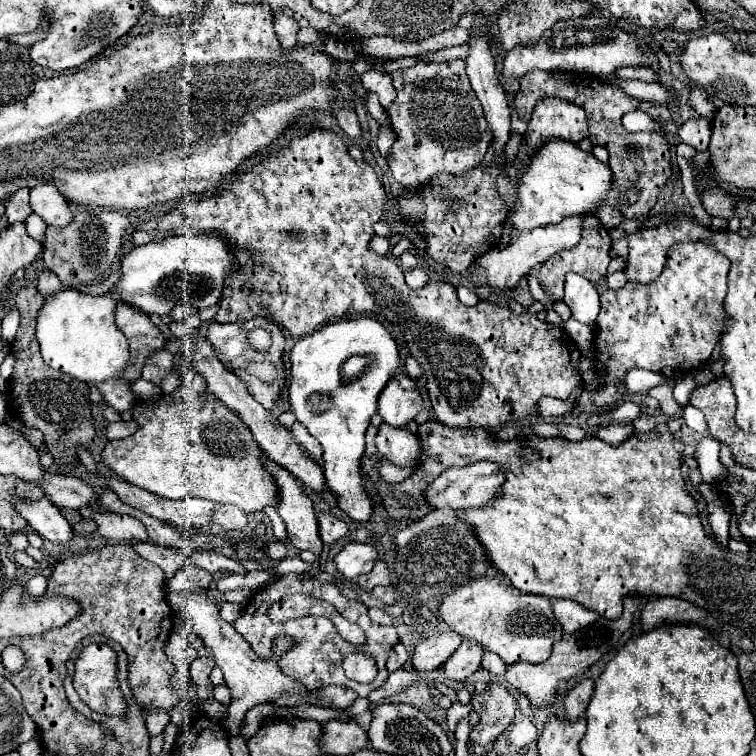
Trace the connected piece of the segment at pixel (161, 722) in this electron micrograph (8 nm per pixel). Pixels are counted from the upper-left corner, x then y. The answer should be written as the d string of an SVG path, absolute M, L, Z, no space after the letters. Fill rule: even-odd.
M160 709L150 711L146 715L146 731L148 731L148 735L150 737L160 735L164 731L164 727L168 725L168 721L170 721L170 715L166 711L160 711Z

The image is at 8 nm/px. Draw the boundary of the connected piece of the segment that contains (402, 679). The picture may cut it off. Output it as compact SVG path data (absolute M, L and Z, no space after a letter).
M398 669L398 671L394 671L394 673L388 675L386 683L384 683L380 689L376 689L376 691L372 691L372 693L368 695L368 701L370 701L370 703L380 703L380 701L384 701L386 697L392 697L392 695L404 691L404 689L406 689L408 685L412 685L414 681L418 681L418 673L416 673L416 671Z

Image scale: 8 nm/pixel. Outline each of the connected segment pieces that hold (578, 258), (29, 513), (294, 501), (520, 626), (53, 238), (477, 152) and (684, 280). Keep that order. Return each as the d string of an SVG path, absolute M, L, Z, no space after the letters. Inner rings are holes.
M596 215L582 217L582 239L580 239L580 243L576 247L572 247L572 249L562 249L562 251L554 253L542 265L542 269L540 269L540 283L542 283L542 287L546 289L546 293L552 299L562 299L562 295L564 295L564 277L570 271L586 277L592 283L598 283L600 279L606 277L606 269L608 269L608 263L610 263L610 255L608 255L610 247L612 247L610 231L600 223L600 219Z
M40 499L40 501L18 501L16 511L34 527L34 531L42 537L48 539L50 543L70 543L74 539L74 531L70 523L60 515L58 507L54 507L50 501Z
M264 459L262 465L274 477L274 483L278 487L276 509L286 523L288 543L292 543L296 549L308 549L320 553L322 541L318 535L318 521L310 497L284 467L280 467L270 459Z
M500 575L474 579L472 583L462 585L456 595L450 595L440 603L438 617L450 627L450 631L458 633L464 639L480 643L488 651L498 653L508 665L516 661L546 661L555 636L542 635L559 635L559 639L562 637L558 630L562 628L552 615L550 599L518 591L506 577Z
M74 211L74 219L68 227L56 229L48 227L44 237L42 261L44 269L58 275L64 287L90 283L108 273L108 267L118 263L120 259L120 245L126 235L128 219L116 211Z
M464 59L446 63L420 61L408 69L392 71L392 79L398 97L386 111L398 139L392 145L388 165L404 189L418 189L440 173L462 175L484 159L492 133L470 87Z
M706 239L688 241L688 243L674 243L668 251L666 267L660 273L660 277L648 285L642 283L626 283L622 289L606 289L600 293L600 315L596 319L596 335L594 335L594 351L596 351L596 369L602 385L592 391L592 405L596 407L596 413L606 413L614 409L614 405L620 401L620 397L626 391L624 377L630 369L642 367L642 369L654 369L662 371L664 375L672 379L686 377L692 369L698 369L702 363L706 363L712 357L714 347L720 341L724 321L728 319L724 309L724 299L728 291L728 271L730 261L724 257L712 243Z

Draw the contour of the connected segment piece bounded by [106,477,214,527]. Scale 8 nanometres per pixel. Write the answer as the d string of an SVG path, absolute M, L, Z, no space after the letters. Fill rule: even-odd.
M108 477L106 479L112 491L118 495L118 499L138 511L144 511L160 521L166 521L170 525L188 525L188 527L204 527L212 523L214 515L214 501L208 499L162 499L154 493L148 493L144 489L136 489L130 483L124 483L122 479Z

